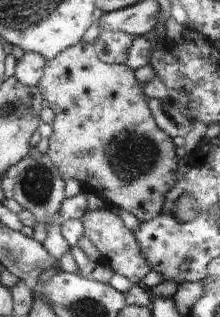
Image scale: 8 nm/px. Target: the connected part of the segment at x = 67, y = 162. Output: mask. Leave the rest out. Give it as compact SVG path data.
M81 42L73 48L67 48L61 52L61 56L45 66L45 76L37 88L47 98L49 108L55 112L55 120L51 124L53 138L47 156L57 166L59 174L65 180L71 178L81 182L91 198L99 196L101 200L109 200L115 208L135 214L139 222L149 222L149 218L161 210L163 196L173 186L177 166L173 142L155 126L147 108L147 100L133 74L135 72L129 66L101 62L93 44Z

